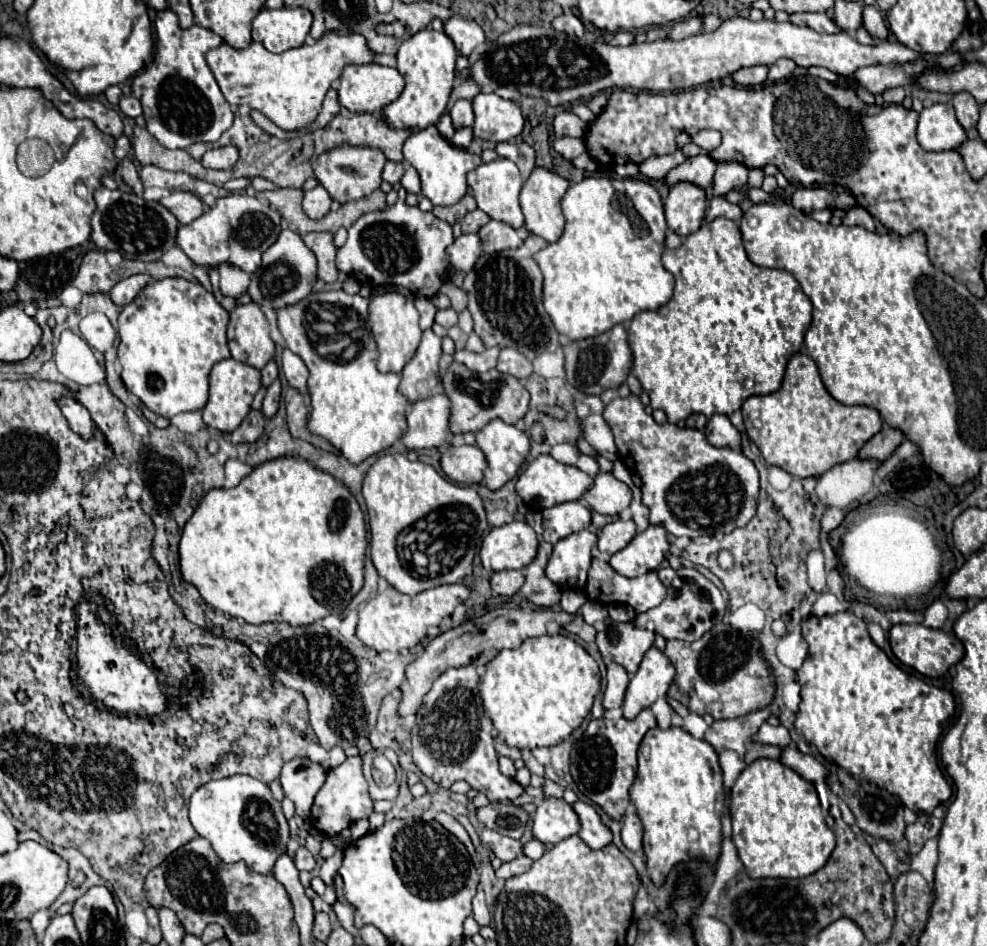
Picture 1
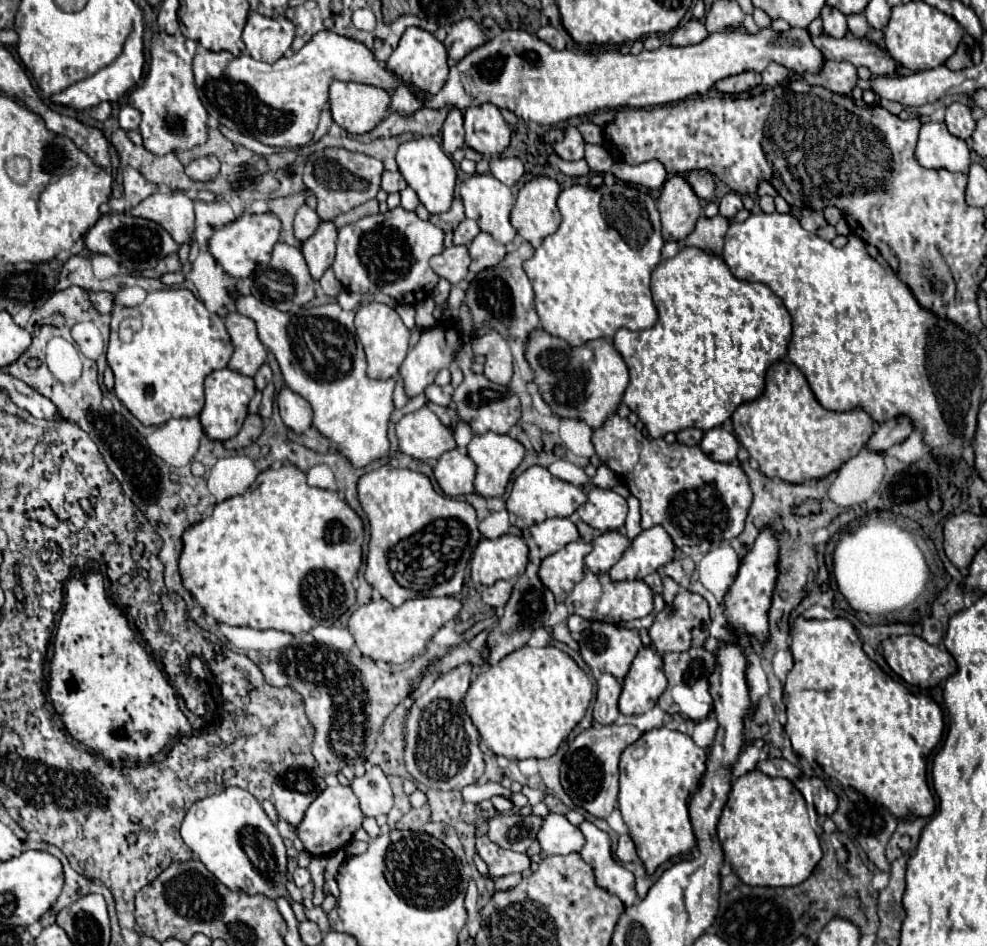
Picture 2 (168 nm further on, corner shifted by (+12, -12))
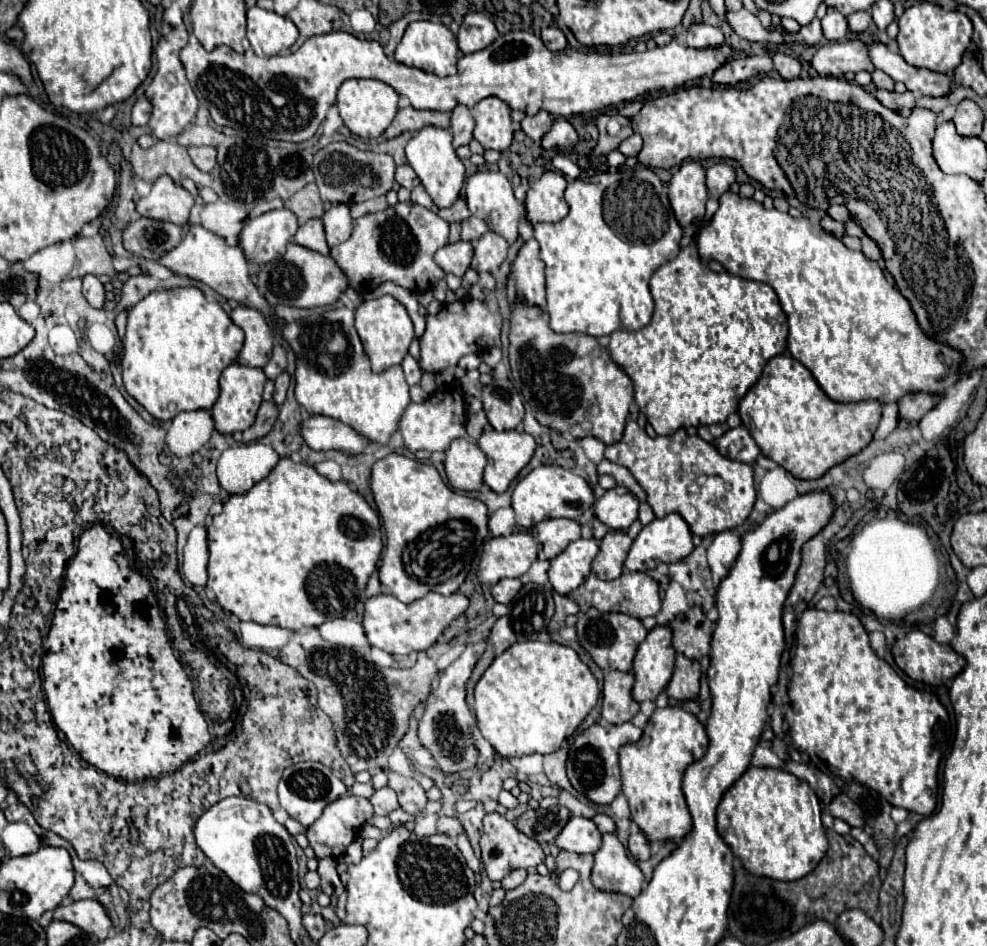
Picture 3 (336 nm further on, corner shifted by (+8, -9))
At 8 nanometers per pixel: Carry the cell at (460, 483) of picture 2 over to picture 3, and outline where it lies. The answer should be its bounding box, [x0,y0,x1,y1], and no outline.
[445,438,487,490]

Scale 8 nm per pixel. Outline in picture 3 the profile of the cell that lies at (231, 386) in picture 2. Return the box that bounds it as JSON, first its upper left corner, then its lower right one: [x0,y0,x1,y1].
[211,362,267,434]

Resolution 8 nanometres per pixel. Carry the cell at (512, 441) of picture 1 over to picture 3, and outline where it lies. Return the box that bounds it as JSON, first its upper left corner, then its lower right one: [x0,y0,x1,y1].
[477,430,535,494]

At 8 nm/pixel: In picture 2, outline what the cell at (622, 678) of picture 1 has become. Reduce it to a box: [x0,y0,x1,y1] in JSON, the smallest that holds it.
[593,673,621,725]

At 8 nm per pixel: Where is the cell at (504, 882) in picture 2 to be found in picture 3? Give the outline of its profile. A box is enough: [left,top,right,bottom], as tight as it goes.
[501,870,527,890]

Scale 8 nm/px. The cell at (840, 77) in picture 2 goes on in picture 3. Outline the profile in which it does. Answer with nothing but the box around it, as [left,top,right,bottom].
[809,40,875,78]

